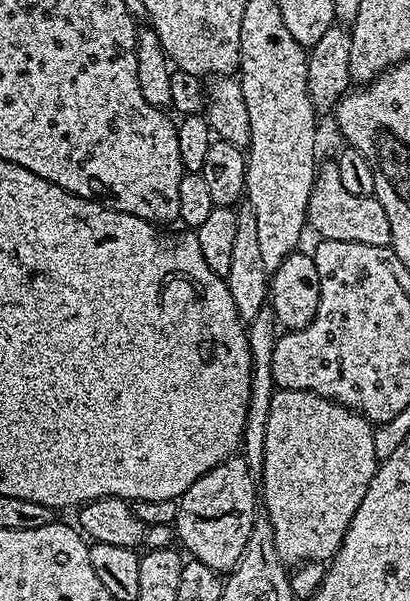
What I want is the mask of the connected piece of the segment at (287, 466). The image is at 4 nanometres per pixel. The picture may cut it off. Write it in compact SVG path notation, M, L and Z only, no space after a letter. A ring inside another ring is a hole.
M281 388L275 391L269 402L269 423L265 426L265 462L263 463L263 478L261 481L261 508L269 518L273 526L273 542L277 542L277 554L283 560L284 565L298 566L308 564L311 560L327 562L338 552L345 534L349 530L349 522L353 522L353 514L357 514L357 506L361 506L361 498L369 490L369 482L373 482L377 461L373 450L373 434L375 428L370 420L351 412L345 406L341 406L332 400L321 398L312 392L305 390L289 390Z

